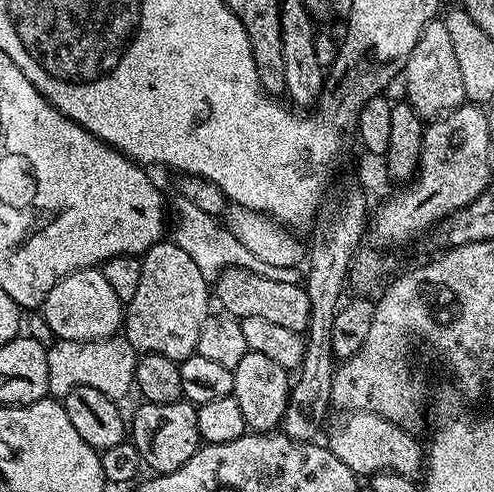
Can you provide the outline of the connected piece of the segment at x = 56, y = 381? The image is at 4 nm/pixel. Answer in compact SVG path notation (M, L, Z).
M124 337L108 339L88 339L87 341L71 341L57 339L47 347L47 373L49 374L49 395L63 397L76 387L99 389L107 397L118 401L130 390L134 390L135 369L139 353Z

